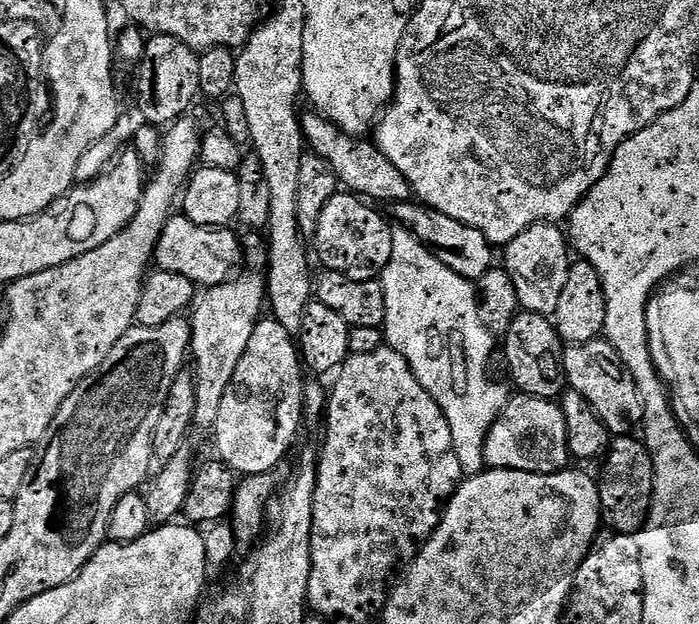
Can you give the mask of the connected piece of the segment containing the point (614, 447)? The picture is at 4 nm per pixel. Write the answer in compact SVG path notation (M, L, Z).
M635 435L621 436L609 447L604 462L604 477L599 477L598 487L607 527L613 532L636 536L648 523L652 495L656 489L652 451L645 446L643 439Z

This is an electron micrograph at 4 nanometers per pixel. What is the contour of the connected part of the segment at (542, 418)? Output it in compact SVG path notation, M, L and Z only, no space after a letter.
M513 395L486 438L485 465L489 469L505 468L530 474L554 474L556 460L570 460L568 427L563 407L542 398Z

